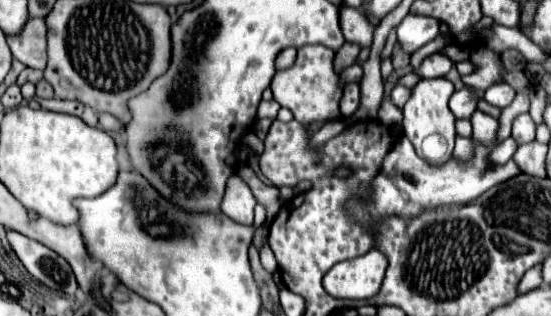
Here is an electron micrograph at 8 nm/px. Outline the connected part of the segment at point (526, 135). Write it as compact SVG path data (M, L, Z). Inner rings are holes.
M519 114L513 120L513 134L511 136L517 140L517 144L531 142L535 138L535 122L531 120L529 114Z

